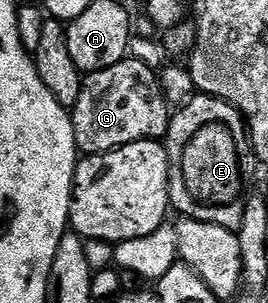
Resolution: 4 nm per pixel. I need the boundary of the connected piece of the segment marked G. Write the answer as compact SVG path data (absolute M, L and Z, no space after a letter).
M128 56L122 62L113 64L113 68L105 68L101 72L86 75L81 88L81 96L77 96L77 104L70 111L75 137L75 149L80 155L104 154L110 150L121 148L134 142L163 140L171 126L172 107L167 105L167 97L159 87L159 75L154 69L141 60Z

